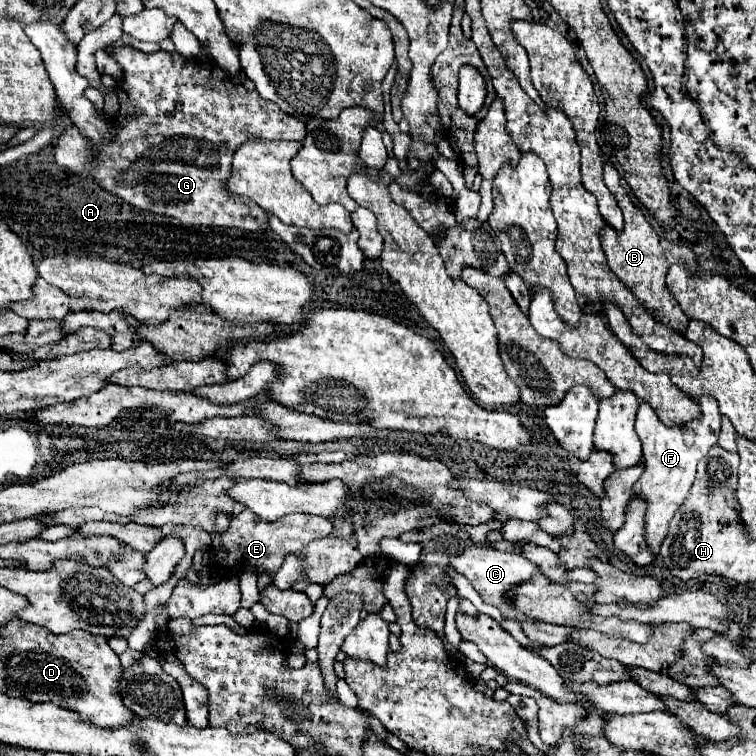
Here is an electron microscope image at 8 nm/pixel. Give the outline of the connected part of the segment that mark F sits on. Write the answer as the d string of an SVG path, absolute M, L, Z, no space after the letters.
M694 398L702 416L694 422L686 422L682 426L666 426L654 414L654 408L648 402L640 402L636 416L636 432L642 440L644 452L644 474L634 484L636 496L642 496L648 502L646 510L646 542L654 554L660 552L660 544L668 534L668 524L678 510L678 506L688 498L690 486L694 484L696 466L700 458L708 454L708 450L716 444L720 432L720 412L714 398Z

